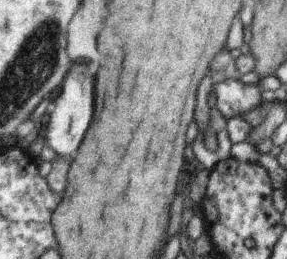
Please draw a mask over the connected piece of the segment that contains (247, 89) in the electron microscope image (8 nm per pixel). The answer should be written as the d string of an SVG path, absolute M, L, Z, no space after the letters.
M237 77L227 78L214 86L216 105L220 113L229 120L231 117L243 117L251 109L261 104L262 89L256 84L242 84Z

